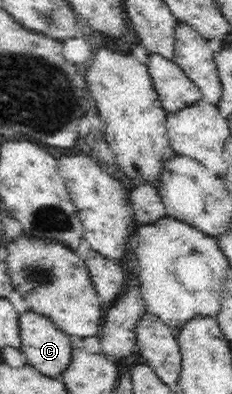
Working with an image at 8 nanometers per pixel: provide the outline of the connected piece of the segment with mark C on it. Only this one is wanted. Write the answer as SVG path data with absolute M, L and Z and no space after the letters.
M34 311L19 314L19 332L21 354L42 376L55 378L69 366L72 341L50 318Z

